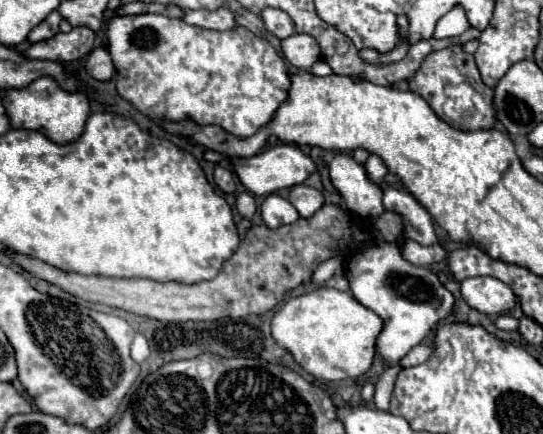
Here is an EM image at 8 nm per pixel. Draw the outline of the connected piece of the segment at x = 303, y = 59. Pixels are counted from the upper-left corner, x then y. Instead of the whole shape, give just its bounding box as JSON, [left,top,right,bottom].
[281,33,319,71]

